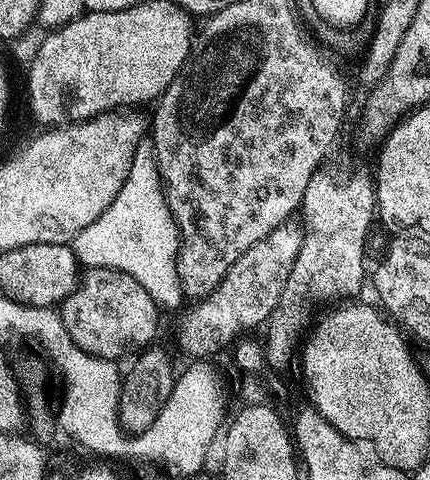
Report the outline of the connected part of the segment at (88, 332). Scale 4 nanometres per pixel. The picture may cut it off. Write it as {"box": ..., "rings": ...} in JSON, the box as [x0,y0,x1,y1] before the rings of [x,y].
{"box":[60,269,159,362],"rings":[[[89,269],[86,277],[80,280],[78,289],[70,297],[65,298],[60,306],[61,318],[70,332],[71,338],[91,356],[116,362],[119,357],[136,354],[154,344],[153,336],[157,333],[157,313],[159,306],[147,295],[143,283],[135,283],[131,275],[114,269]]]}

